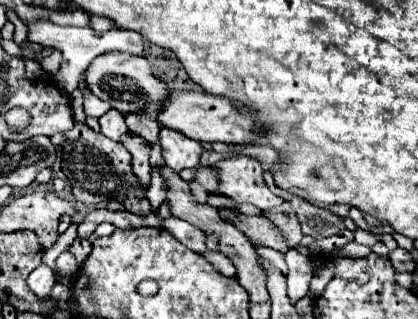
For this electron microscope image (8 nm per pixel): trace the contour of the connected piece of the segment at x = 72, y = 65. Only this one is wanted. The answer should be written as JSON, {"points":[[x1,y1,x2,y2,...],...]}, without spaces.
{"points":[[36,20,32,24,26,24,28,28,28,42,40,44,42,48,54,48,60,50,64,54,64,62,58,72,52,76,52,82,66,94,72,94,78,86,78,74,84,74,84,70,88,68,88,64,94,60,94,56,100,56,104,52,128,52,128,54,144,54,144,38,138,32,132,30,118,30,112,28,108,32,96,32,92,28,76,28,76,26,58,26,58,24,50,24,48,20]]}

